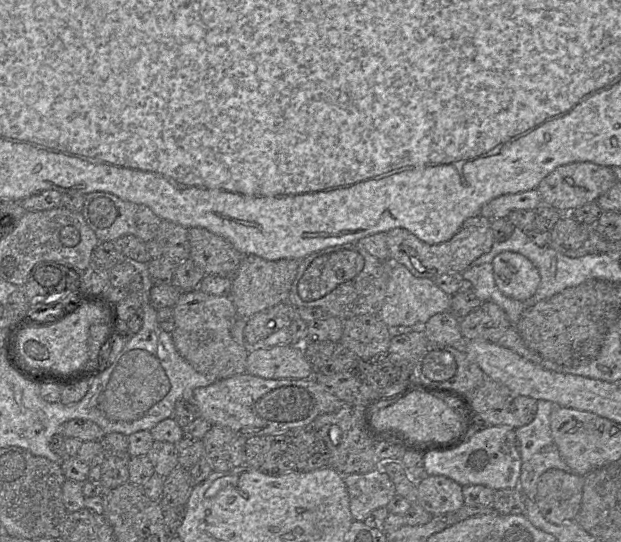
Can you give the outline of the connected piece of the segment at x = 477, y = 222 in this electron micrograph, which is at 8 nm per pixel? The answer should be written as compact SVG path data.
M482 215L470 217L451 239L437 244L425 243L406 229L394 228L385 232L389 261L405 266L414 276L421 278L433 279L445 273L462 273L473 261L491 250L495 242L491 220Z

